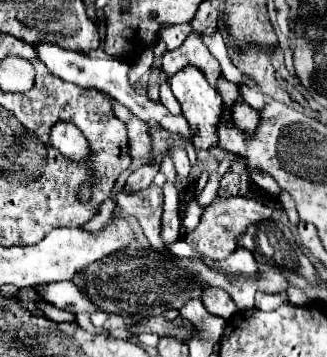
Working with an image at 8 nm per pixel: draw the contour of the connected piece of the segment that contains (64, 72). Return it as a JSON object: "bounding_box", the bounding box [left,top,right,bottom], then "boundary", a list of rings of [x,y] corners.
{"bounding_box":[33,44,197,142],"boundary":[[[33,44],[33,48],[37,50],[39,58],[45,62],[45,66],[49,68],[49,72],[53,72],[55,76],[59,76],[61,80],[67,80],[67,82],[73,82],[81,88],[95,88],[95,90],[101,90],[109,96],[113,96],[115,100],[119,100],[125,108],[129,108],[135,116],[145,121],[149,119],[157,120],[161,125],[161,128],[165,128],[169,134],[175,134],[175,136],[181,136],[181,138],[187,138],[189,142],[193,142],[193,138],[197,136],[197,132],[187,124],[187,120],[183,116],[173,116],[167,108],[163,108],[161,104],[149,100],[148,97],[135,94],[131,84],[127,82],[127,72],[129,72],[129,64],[123,62],[123,60],[111,60],[109,58],[93,58],[89,54],[83,54],[83,52],[73,52],[73,50],[63,50],[55,44]]]}

